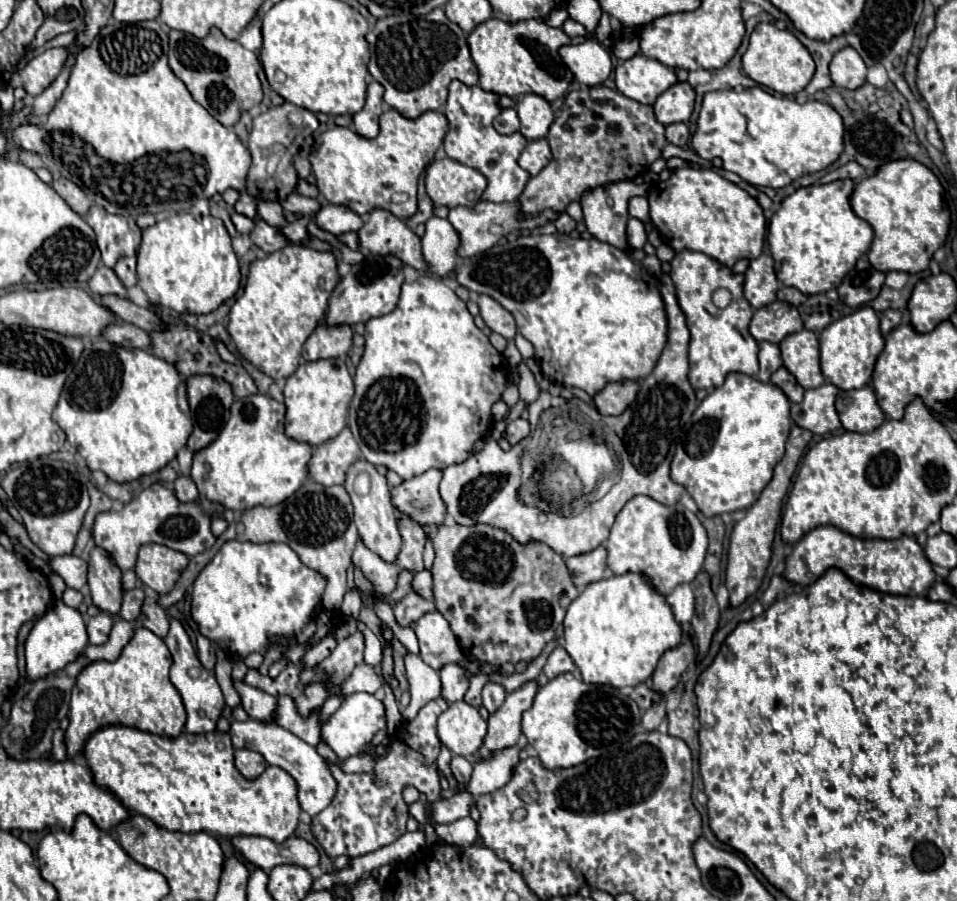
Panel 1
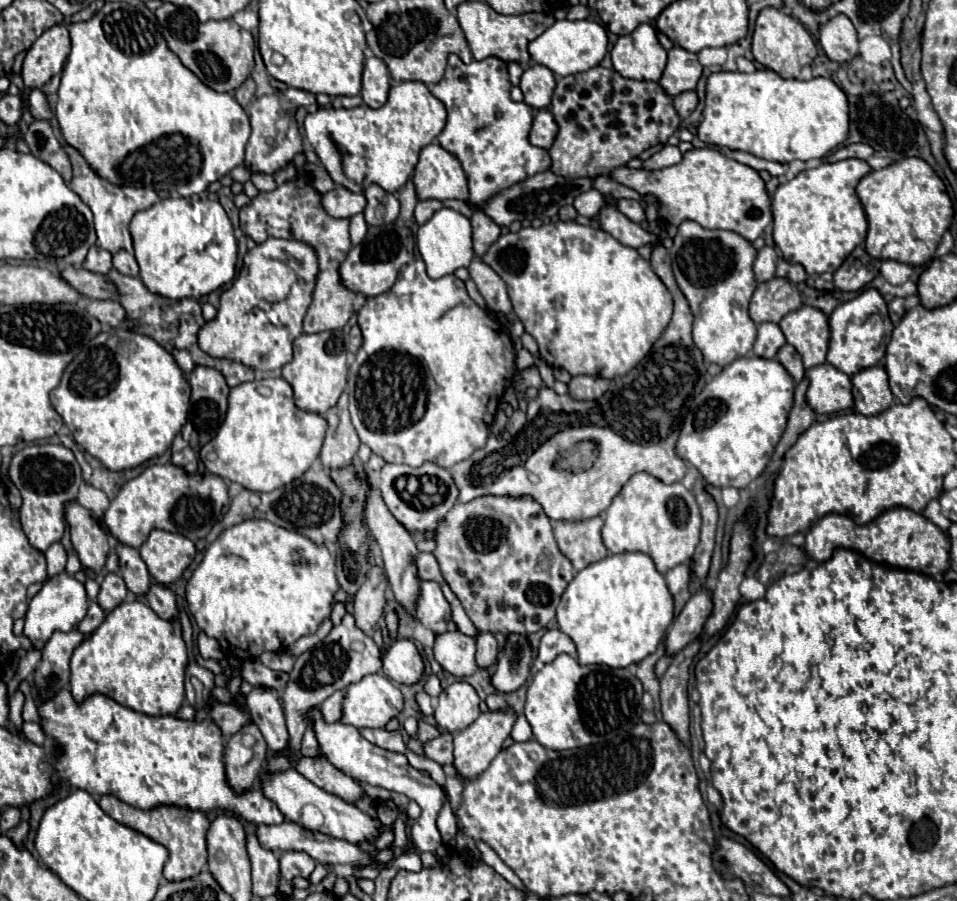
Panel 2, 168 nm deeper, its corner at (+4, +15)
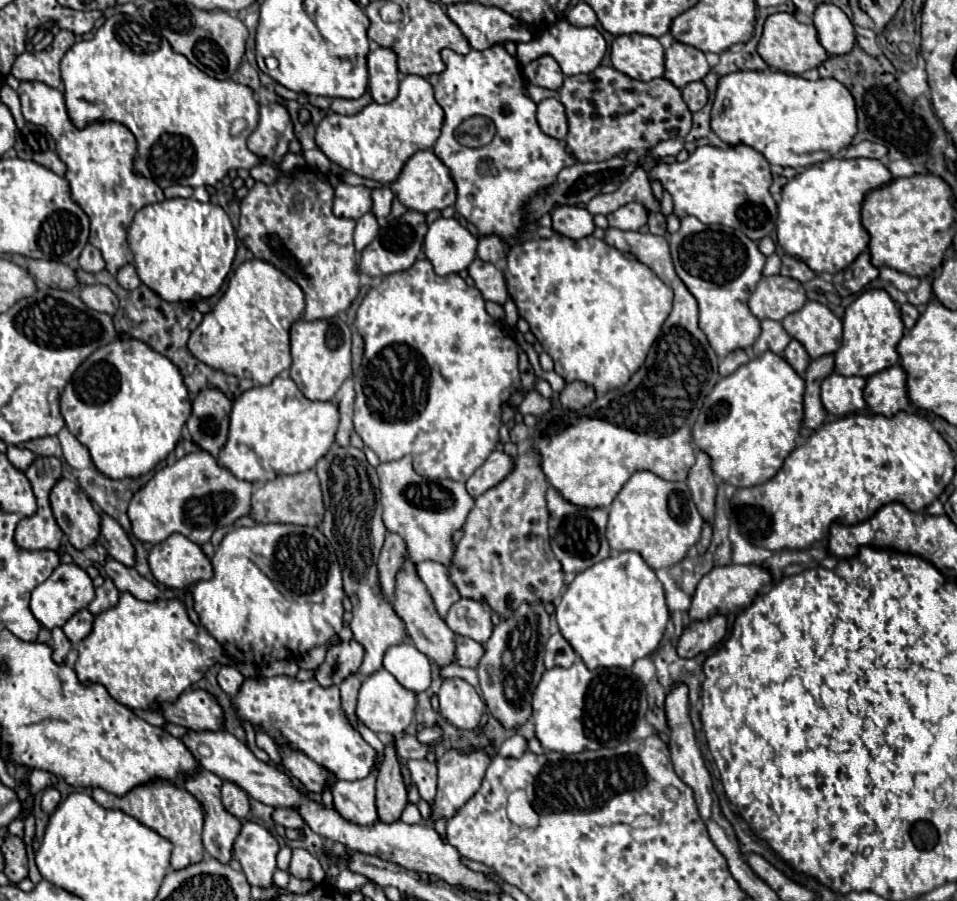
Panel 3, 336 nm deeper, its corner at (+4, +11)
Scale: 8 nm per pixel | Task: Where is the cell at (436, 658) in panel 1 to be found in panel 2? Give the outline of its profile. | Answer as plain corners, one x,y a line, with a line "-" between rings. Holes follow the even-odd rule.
438,582
420,584
414,618
434,634
446,632
446,624
452,618
452,614
450,614
450,604
444,598

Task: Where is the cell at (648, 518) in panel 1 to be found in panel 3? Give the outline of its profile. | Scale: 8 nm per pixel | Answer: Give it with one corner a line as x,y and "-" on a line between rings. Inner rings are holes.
640,470
634,472
622,490
616,494
610,506
608,520
608,542
616,552
638,552
650,568
670,568
678,564
690,546
694,546
700,538
702,516
688,492
686,482
668,482
660,476

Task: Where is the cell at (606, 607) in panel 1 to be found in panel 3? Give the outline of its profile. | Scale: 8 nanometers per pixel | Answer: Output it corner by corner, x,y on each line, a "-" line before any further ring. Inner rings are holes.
620,552
576,574
576,578
566,586
560,604
556,606
556,620
562,636
570,642
588,668
630,668
638,658
646,658
658,648
666,632
670,612
666,608
664,588
654,570
642,560
640,554

